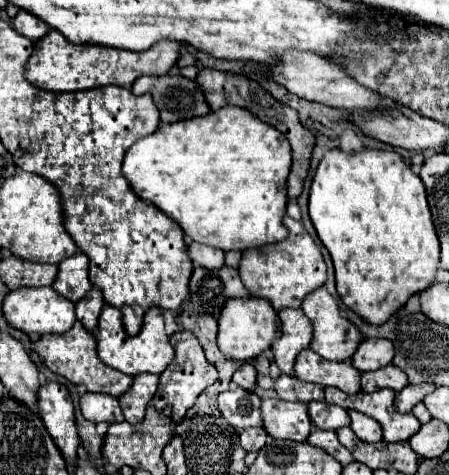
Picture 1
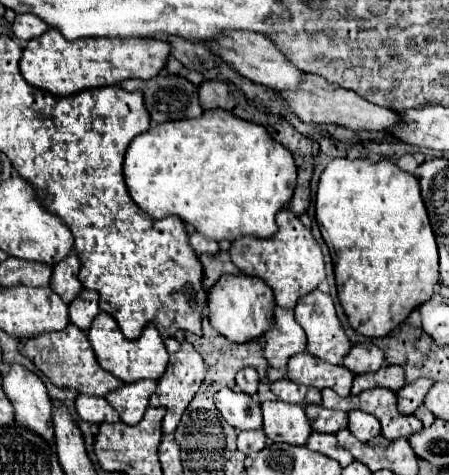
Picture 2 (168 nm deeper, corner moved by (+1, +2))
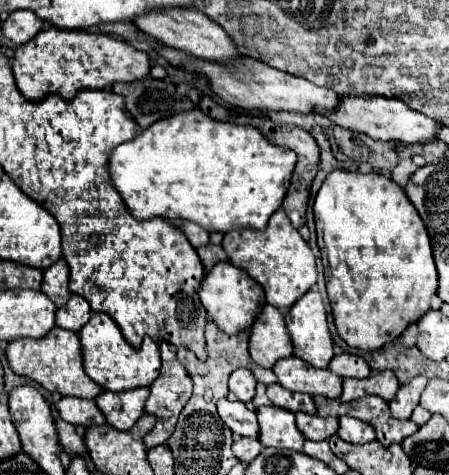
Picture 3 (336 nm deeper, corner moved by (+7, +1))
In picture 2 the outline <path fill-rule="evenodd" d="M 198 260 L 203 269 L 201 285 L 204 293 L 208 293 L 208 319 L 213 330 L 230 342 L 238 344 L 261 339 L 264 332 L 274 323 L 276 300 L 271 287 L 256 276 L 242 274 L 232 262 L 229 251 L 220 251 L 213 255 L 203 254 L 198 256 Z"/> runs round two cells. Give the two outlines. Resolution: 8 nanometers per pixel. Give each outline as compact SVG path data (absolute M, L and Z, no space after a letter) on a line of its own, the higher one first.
M220 251L213 255L203 254L198 256L198 260L200 260L201 269L203 269L201 285L204 293L210 293L219 278L242 273L238 266L232 262L229 251Z
M248 274L224 276L213 285L206 299L209 305L209 323L215 332L238 344L261 339L274 323L276 300L273 290L264 280Z

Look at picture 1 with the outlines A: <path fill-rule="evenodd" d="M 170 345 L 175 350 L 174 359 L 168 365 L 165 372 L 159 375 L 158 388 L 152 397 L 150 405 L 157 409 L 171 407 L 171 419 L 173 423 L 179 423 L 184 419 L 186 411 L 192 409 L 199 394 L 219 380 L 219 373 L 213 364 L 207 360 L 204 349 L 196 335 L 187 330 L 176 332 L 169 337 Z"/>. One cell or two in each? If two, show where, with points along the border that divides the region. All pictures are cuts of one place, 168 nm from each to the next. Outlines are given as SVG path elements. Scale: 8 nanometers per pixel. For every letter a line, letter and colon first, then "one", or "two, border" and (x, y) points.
A: one

